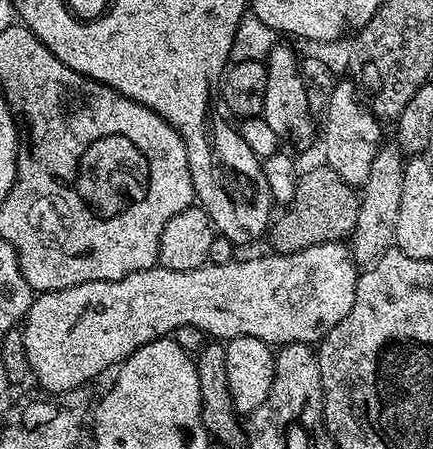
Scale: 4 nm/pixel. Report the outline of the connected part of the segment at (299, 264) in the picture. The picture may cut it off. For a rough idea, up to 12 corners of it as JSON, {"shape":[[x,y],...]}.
{"shape":[[341,241],[39,293],[33,381],[85,387],[144,344],[317,344],[360,273]]}

